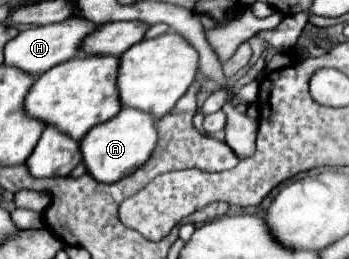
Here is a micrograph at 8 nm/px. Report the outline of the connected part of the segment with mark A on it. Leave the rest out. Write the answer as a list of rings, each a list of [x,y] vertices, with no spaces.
[[[122,108],[118,116],[112,120],[94,126],[82,140],[82,158],[88,168],[88,174],[94,176],[98,182],[118,182],[124,176],[132,174],[136,168],[140,168],[154,152],[156,148],[156,118],[150,116],[148,112],[134,110],[134,108]]]

